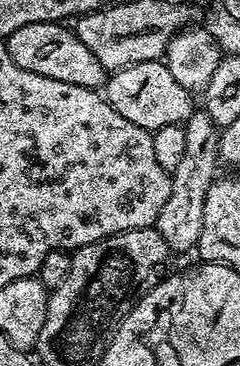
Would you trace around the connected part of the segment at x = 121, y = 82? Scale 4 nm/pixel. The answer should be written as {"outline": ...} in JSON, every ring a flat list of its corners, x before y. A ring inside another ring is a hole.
{"outline":[[149,59,118,68,107,78,104,94,112,109,120,113,120,117,128,117,132,125,140,125,151,133,164,125,185,124,187,117,196,110,195,96,184,89,184,85,176,81,176,77,172,77,162,59]]}

